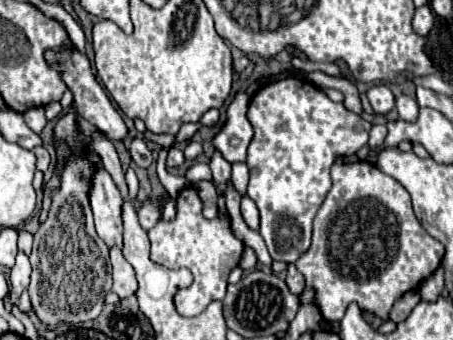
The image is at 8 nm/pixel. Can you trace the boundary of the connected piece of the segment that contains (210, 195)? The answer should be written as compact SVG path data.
M199 181L199 183L193 183L193 187L197 187L197 191L201 191L201 201L205 203L203 215L211 219L217 213L217 191L215 191L213 183L211 181Z

